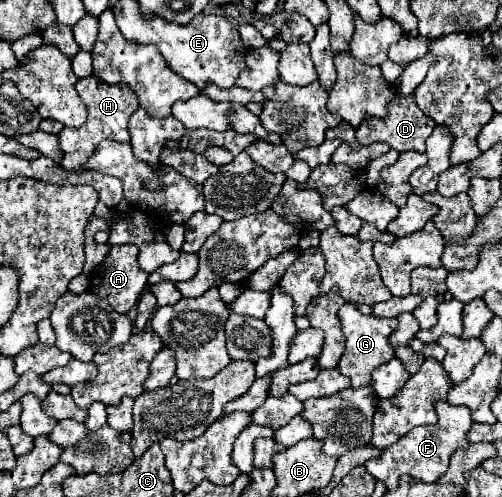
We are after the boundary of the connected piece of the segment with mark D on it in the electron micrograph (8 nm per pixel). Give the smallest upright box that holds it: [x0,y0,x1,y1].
[357,95,435,153]

